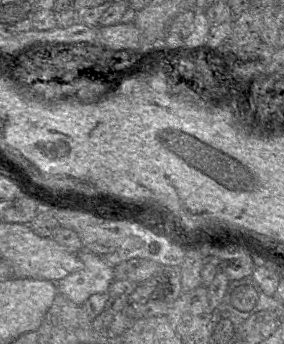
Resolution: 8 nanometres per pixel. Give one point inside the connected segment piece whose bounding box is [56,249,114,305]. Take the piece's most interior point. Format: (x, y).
(96, 276)

